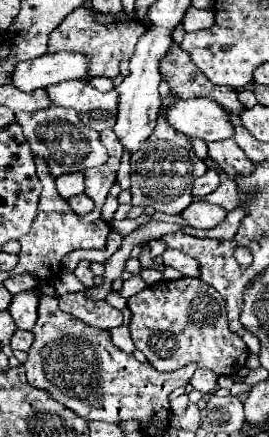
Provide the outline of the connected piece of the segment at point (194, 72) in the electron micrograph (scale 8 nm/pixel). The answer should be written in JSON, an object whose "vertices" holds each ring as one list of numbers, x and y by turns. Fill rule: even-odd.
{"vertices":[[173,44,167,56,161,60,161,74,163,80,171,86,173,92,179,94,179,98,213,98,215,102,229,108,233,114,241,114,245,106,239,102,237,92,233,88,215,86,211,84,191,62,187,52,179,48,179,44]]}

